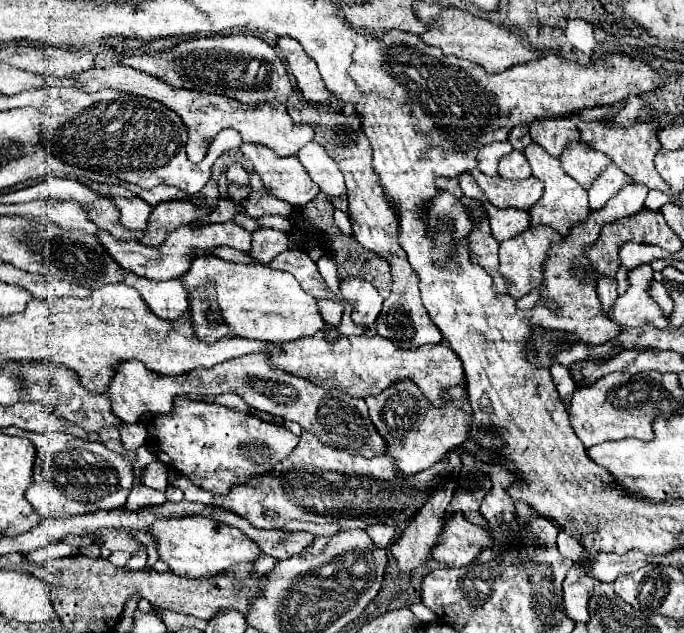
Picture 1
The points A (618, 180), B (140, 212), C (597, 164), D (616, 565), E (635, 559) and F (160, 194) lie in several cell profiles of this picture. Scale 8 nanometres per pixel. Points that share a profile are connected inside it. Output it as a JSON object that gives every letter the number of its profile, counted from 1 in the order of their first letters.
{"A":1,"B":2,"C":3,"D":4,"E":4,"F":5}

